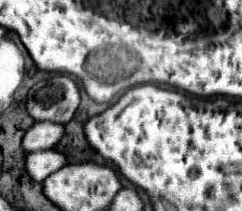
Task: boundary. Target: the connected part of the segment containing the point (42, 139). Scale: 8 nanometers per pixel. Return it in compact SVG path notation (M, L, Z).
M35 122L27 134L23 136L23 148L27 152L37 152L37 150L49 150L55 148L65 134L65 126L57 122Z

